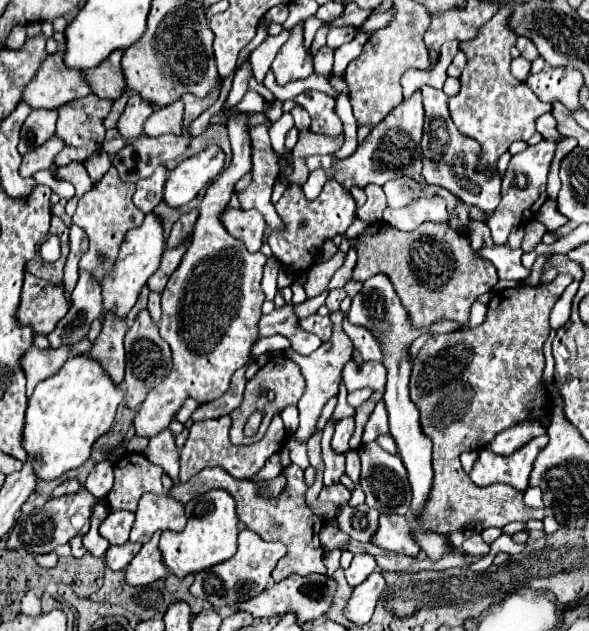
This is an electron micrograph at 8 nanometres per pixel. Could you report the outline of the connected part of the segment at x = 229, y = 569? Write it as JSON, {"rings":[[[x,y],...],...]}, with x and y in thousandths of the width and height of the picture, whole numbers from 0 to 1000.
{"rings":[[[411,840],[404,849],[404,875],[380,894],[367,894],[367,900],[353,900],[353,906],[336,906],[329,913],[329,926],[323,929],[323,938],[333,948],[357,954],[363,964],[424,951],[455,929],[455,922],[462,916],[458,910],[462,910],[469,891],[482,878],[486,878],[486,865],[479,859],[452,859],[441,849],[435,849],[435,843]]]}

